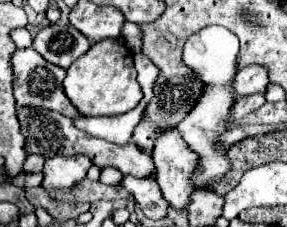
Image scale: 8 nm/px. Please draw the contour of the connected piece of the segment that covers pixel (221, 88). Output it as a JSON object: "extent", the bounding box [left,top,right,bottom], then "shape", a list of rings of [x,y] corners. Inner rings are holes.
{"extent":[177,26,239,188],"shape":[[[207,26],[199,32],[195,32],[183,48],[183,62],[193,72],[195,80],[203,84],[199,98],[195,100],[189,114],[177,124],[177,130],[181,132],[185,144],[199,156],[199,164],[191,176],[193,188],[213,188],[231,168],[231,162],[227,158],[227,150],[221,142],[221,134],[229,130],[231,120],[231,108],[235,104],[235,76],[239,72],[237,64],[239,54],[239,38],[223,28],[223,26]]]}

